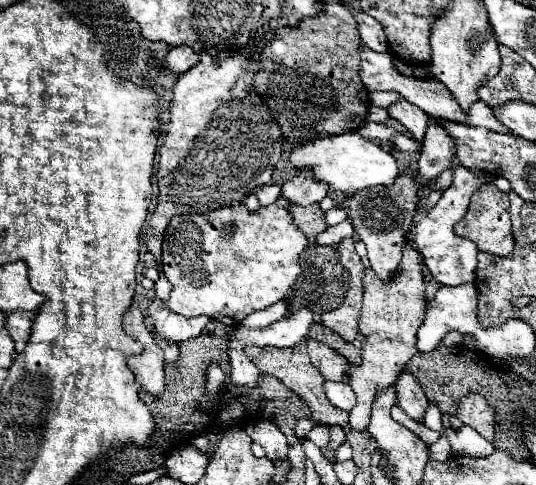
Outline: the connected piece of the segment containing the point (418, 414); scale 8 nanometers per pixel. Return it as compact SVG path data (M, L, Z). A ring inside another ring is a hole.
M400 373L394 387L398 391L398 403L396 405L402 407L410 419L422 421L430 403L426 399L424 391L420 389L420 385L416 385L416 379L410 373Z

